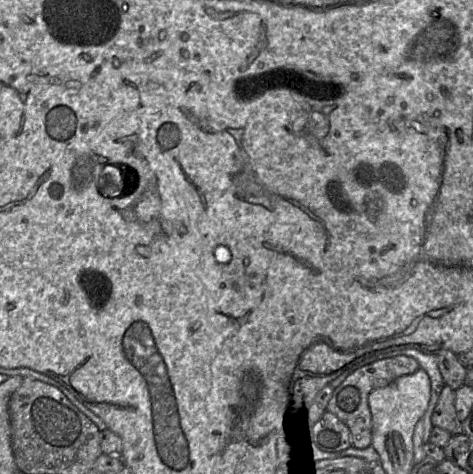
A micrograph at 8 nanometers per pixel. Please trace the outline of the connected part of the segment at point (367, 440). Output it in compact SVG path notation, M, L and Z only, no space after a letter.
M396 356L386 358L357 369L340 386L334 389L327 405L327 411L337 416L349 428L354 448L365 449L372 442L372 418L368 402L369 394L373 390L389 385L400 376L413 374L419 368L419 363L412 357Z

